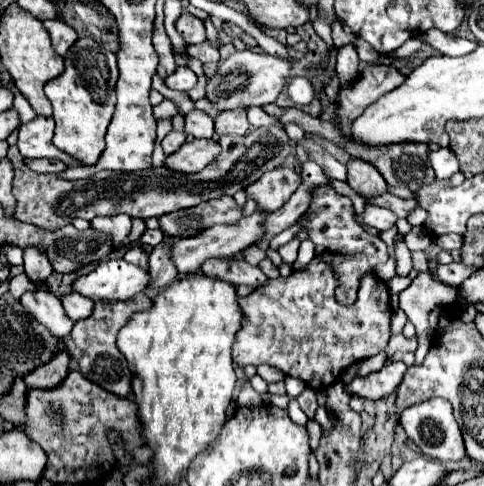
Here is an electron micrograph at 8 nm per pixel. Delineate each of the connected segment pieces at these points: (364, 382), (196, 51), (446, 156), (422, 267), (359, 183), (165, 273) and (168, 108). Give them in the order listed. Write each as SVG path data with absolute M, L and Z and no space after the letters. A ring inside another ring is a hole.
M391 362L389 366L381 368L379 372L367 376L367 378L353 378L351 382L343 382L345 390L349 390L351 396L361 396L369 400L379 400L389 396L403 380L405 376L405 362Z
M201 42L195 46L189 46L189 54L193 58L197 58L199 62L207 64L207 62L219 62L219 50L213 48L209 42Z
M439 148L437 152L429 150L429 164L435 170L437 178L451 178L455 172L459 172L459 164L455 154L449 148Z
M411 252L411 258L413 258L413 268L417 272L427 272L429 270L429 254L427 252Z
M351 158L347 162L347 184L355 192L365 194L365 198L369 198L371 194L375 196L375 194L387 192L387 182L383 180L381 172L369 162L357 160L357 158Z
M163 240L157 244L149 256L149 272L151 272L151 288L155 292L163 290L177 278L177 268L171 260L171 242Z
M163 100L161 104L157 104L157 106L153 108L153 112L155 112L155 118L157 118L157 120L161 120L161 118L175 116L175 114L179 112L179 108L177 108L177 104L175 104L175 102L171 102L171 100Z

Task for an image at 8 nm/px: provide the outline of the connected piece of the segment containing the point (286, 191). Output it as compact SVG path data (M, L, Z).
M275 168L269 174L263 174L261 180L247 186L245 192L249 198L257 200L257 206L263 208L267 214L279 210L291 194L301 184L301 178L291 168Z

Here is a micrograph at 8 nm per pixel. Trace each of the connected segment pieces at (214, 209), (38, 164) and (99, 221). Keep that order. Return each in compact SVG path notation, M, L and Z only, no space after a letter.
M225 196L219 200L201 202L199 206L177 210L171 214L161 216L161 230L165 234L171 234L175 238L187 238L195 236L201 230L213 226L213 224L235 224L239 220L241 206L235 204L233 198Z
M37 158L37 160L25 160L27 166L35 172L41 172L41 174L51 174L51 172L63 172L67 170L67 166L61 162L61 160L49 160L49 158Z
M117 214L117 216L111 216L111 218L95 218L91 222L91 226L99 232L105 232L107 236L111 236L113 244L121 244L127 234L131 232L131 218L127 214Z

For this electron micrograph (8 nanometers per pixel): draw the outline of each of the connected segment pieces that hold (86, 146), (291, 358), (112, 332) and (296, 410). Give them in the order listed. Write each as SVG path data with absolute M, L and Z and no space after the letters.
M79 38L67 52L65 72L61 78L45 86L45 94L53 104L55 138L53 144L75 158L81 166L95 166L101 150L105 150L105 132L115 110L115 82L117 82L115 54L105 50L93 38Z
M315 256L307 268L287 278L273 278L249 296L239 298L245 320L233 344L233 360L239 366L269 364L287 376L303 380L313 390L325 390L351 364L383 352L391 336L393 316L389 288L373 272L363 274L353 306L341 306L335 300L335 288L333 266Z
M143 292L129 298L129 302L113 302L113 306L95 306L93 314L85 320L75 322L73 332L63 338L73 362L71 368L77 370L79 366L79 372L85 378L89 378L91 382L97 382L101 388L109 390L111 394L117 394L119 398L127 398L131 394L133 374L127 366L125 356L115 346L115 340L117 340L117 332L121 330L121 326L127 324L131 314L135 310L149 310L149 306L151 306L151 298L147 298Z
M291 398L291 402L289 402L289 416L291 416L291 420L293 420L295 424L299 424L299 426L305 426L305 424L307 424L307 416L303 414L303 410L299 408L299 404L297 404L295 398Z

